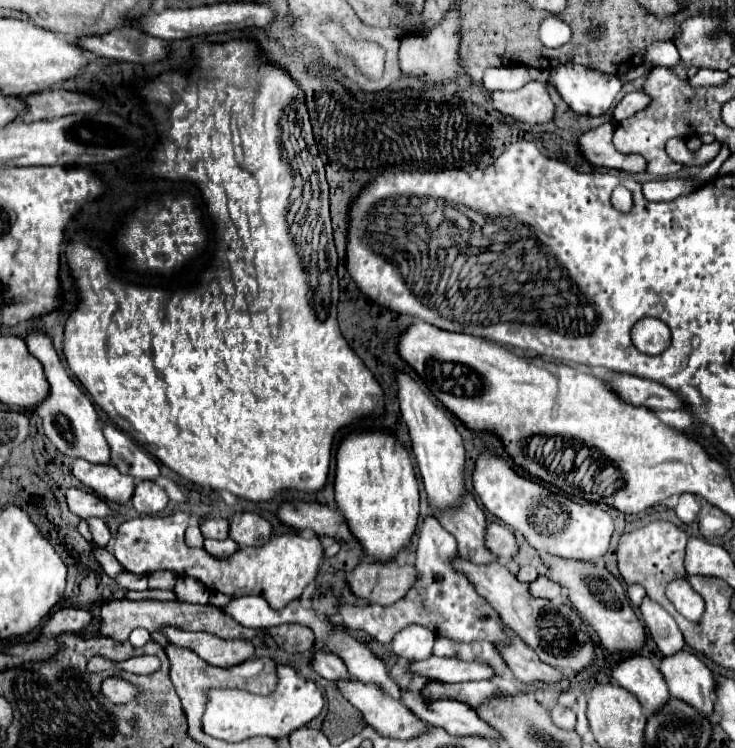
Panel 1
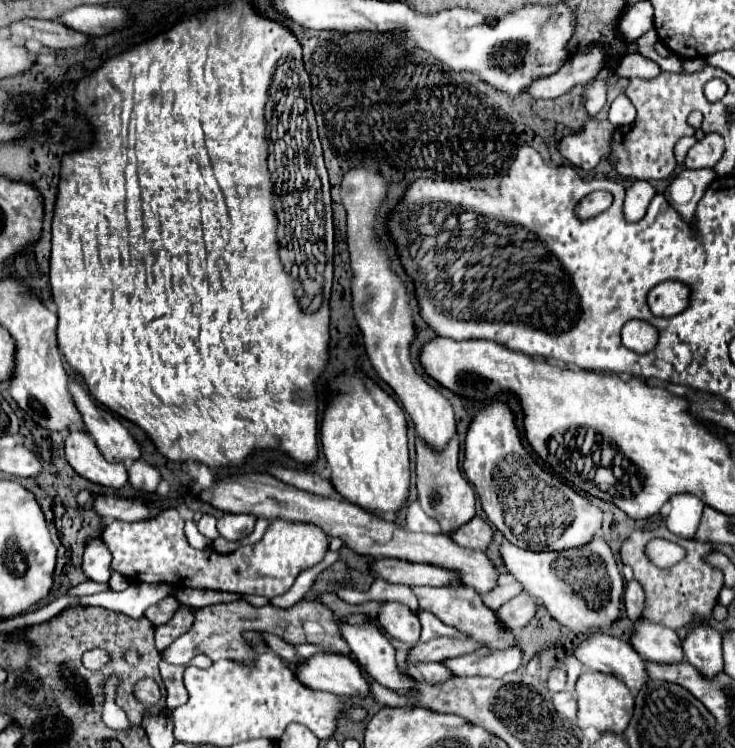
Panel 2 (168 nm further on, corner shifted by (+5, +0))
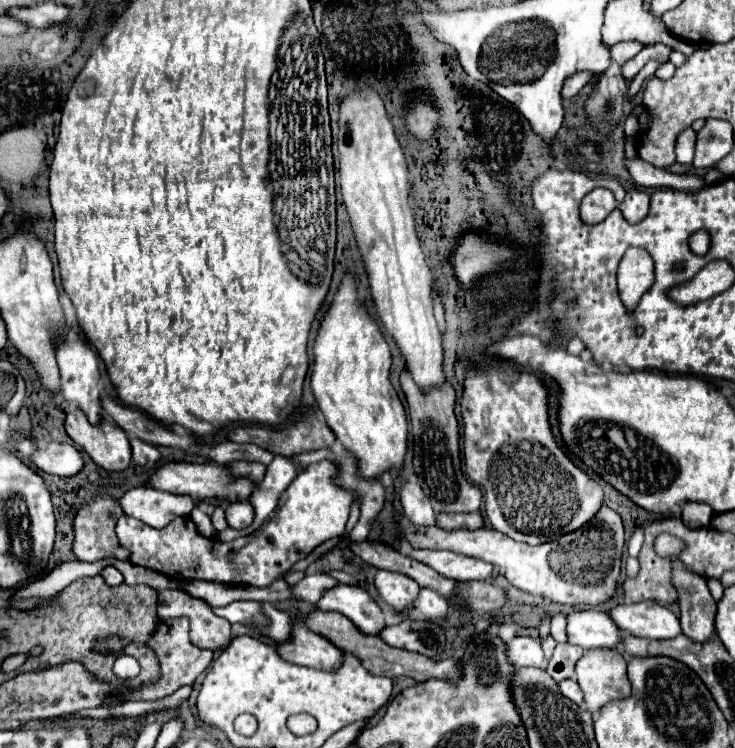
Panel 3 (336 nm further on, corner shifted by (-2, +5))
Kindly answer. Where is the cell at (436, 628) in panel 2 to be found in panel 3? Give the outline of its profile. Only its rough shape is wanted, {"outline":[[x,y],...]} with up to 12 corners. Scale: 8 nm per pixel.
{"outline":[[421,588],[411,606],[429,620],[447,616],[447,600]]}

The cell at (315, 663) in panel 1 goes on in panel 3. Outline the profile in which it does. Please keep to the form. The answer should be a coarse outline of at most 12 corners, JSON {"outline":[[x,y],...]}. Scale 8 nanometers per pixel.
{"outline":[[233,602],[213,612],[231,624],[269,624],[259,602]]}

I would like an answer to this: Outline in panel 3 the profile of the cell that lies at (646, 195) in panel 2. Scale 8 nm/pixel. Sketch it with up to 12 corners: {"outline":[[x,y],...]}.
{"outline":[[627,192],[621,212],[631,224],[643,220],[649,194]]}

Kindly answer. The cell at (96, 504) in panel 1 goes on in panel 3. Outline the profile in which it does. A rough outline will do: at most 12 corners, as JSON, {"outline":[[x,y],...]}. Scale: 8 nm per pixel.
{"outline":[[133,488],[123,512],[153,528],[189,516],[195,500]]}

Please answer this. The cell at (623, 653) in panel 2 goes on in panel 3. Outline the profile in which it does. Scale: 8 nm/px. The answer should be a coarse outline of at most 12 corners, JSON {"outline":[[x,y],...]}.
{"outline":[[601,610],[567,614],[569,644],[619,648],[621,630]]}

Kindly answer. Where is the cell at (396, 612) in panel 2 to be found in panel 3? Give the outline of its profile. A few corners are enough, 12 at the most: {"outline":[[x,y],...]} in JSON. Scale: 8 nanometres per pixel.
{"outline":[[377,570],[379,596],[397,610],[419,594],[415,580]]}

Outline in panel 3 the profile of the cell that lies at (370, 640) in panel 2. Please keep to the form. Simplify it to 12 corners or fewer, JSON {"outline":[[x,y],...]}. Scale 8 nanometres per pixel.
{"outline":[[359,586],[325,590],[317,610],[341,612],[365,634],[385,626],[381,608]]}

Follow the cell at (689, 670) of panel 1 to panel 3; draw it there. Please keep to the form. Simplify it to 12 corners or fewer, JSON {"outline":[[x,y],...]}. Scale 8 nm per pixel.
{"outline":[[653,600],[617,604],[609,616],[625,634],[679,636],[679,618]]}

